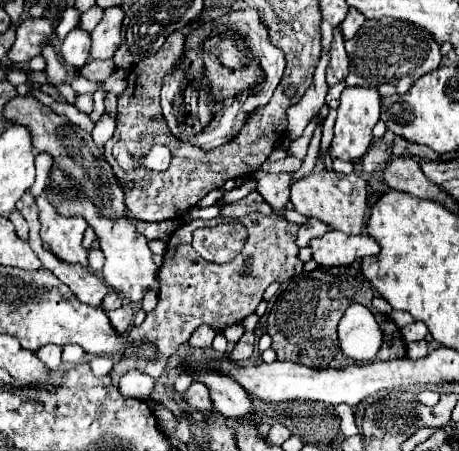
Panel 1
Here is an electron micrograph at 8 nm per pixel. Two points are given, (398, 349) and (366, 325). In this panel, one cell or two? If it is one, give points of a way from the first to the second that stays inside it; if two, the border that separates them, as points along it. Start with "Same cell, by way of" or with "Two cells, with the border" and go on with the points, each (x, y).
Two cells, with the border (374, 311), (376, 320), (384, 333), (384, 343), (374, 360)

